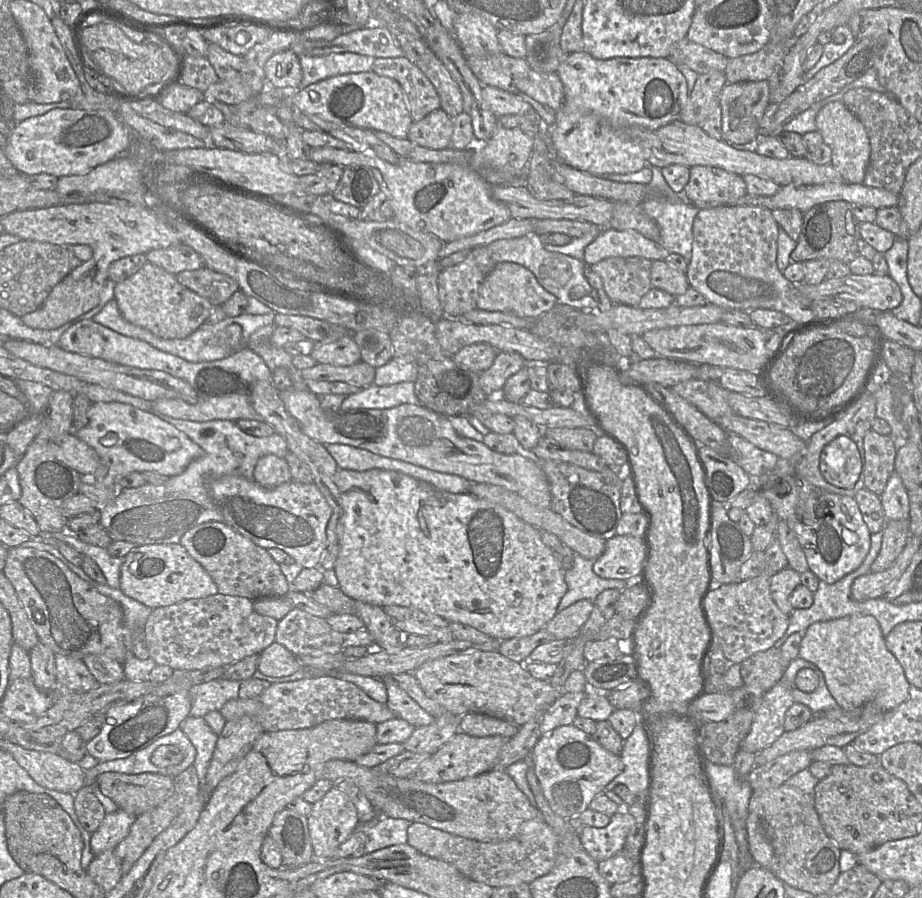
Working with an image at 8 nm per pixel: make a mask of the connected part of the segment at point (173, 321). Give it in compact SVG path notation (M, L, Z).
M149 262L128 279L116 283L113 299L125 320L163 339L188 337L205 323L214 307L206 298L180 284L175 275Z

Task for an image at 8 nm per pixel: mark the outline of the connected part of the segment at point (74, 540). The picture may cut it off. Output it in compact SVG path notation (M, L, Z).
M68 531L52 534L41 534L40 537L57 547L57 543L66 543L84 556L91 557L100 567L107 579L107 584L115 589L120 588L121 567L124 558L112 557L107 548L91 545L81 541L76 534Z

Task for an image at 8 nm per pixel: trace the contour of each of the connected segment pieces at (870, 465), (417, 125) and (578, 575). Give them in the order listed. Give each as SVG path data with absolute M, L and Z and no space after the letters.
M870 429L863 439L864 488L881 496L894 472L896 443L890 435L880 435Z
M439 108L426 115L422 120L413 122L407 138L422 147L441 150L451 146L453 132L454 119L452 119L442 108Z
M574 552L573 566L565 571L567 591L562 597L557 611L560 612L579 600L594 601L603 591L617 589L622 591L630 582L618 579L603 579L593 571L595 560L585 559Z

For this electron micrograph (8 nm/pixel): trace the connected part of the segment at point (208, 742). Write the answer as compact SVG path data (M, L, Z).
M188 716L179 727L196 749L194 767L202 790L204 779L218 741L218 735L210 728L203 717Z

